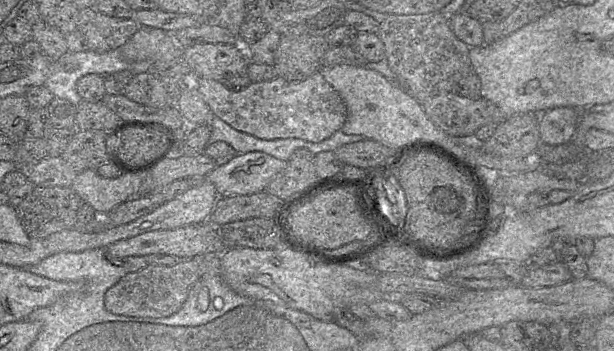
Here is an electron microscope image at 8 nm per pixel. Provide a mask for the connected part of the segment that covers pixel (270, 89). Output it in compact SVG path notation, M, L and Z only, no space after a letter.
M321 72L299 82L290 82L280 76L269 81L251 82L240 91L231 91L220 81L193 79L214 116L235 130L259 139L298 138L318 143L341 130L347 120L346 104Z

